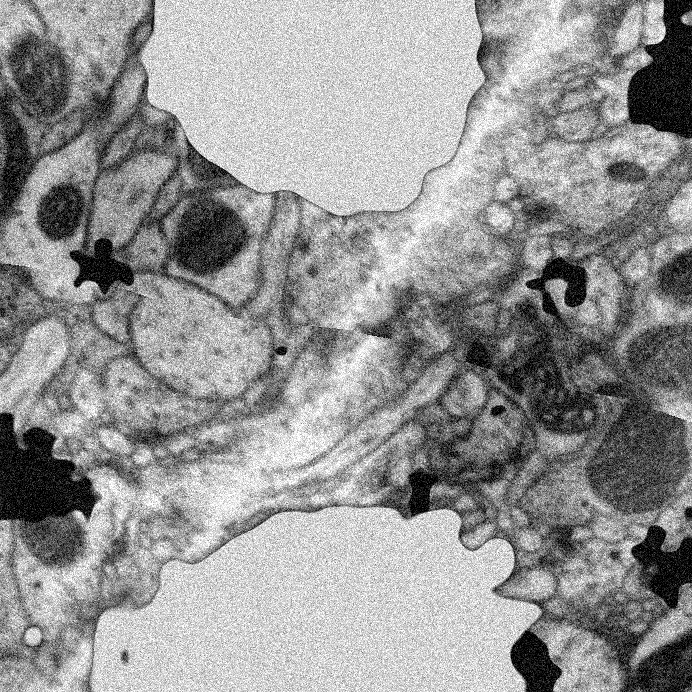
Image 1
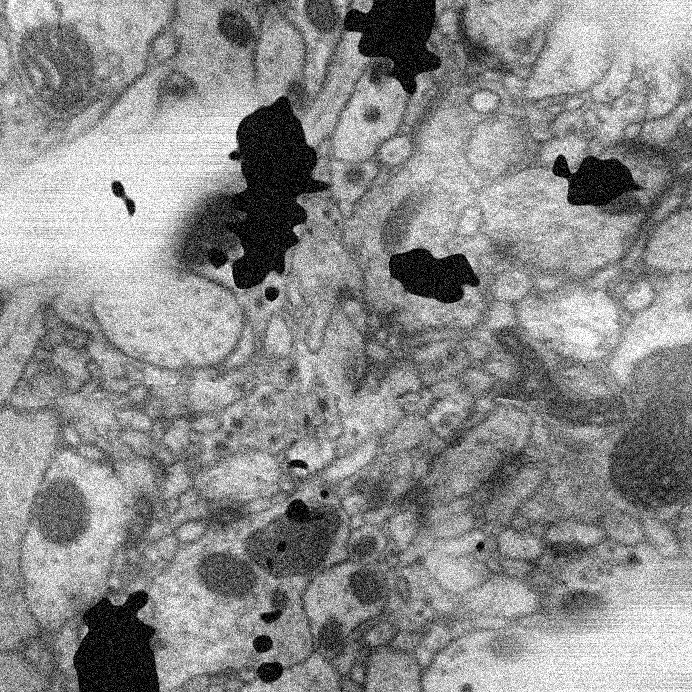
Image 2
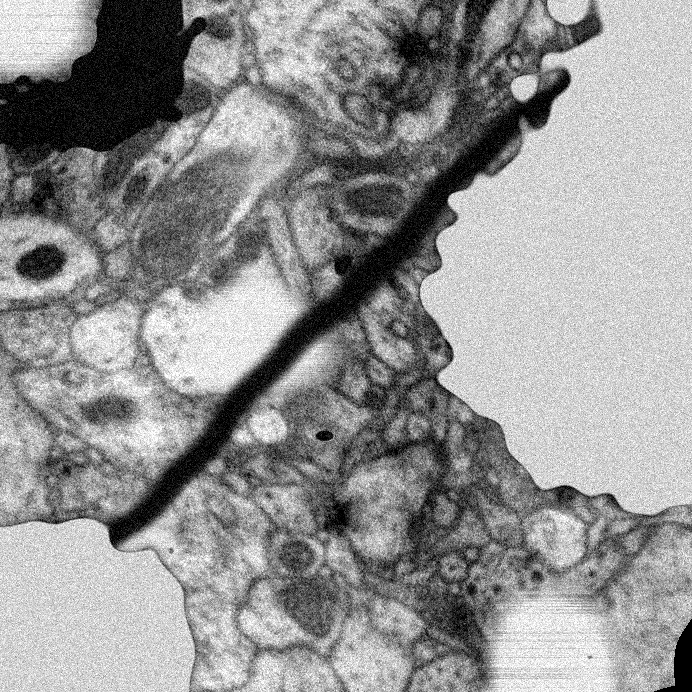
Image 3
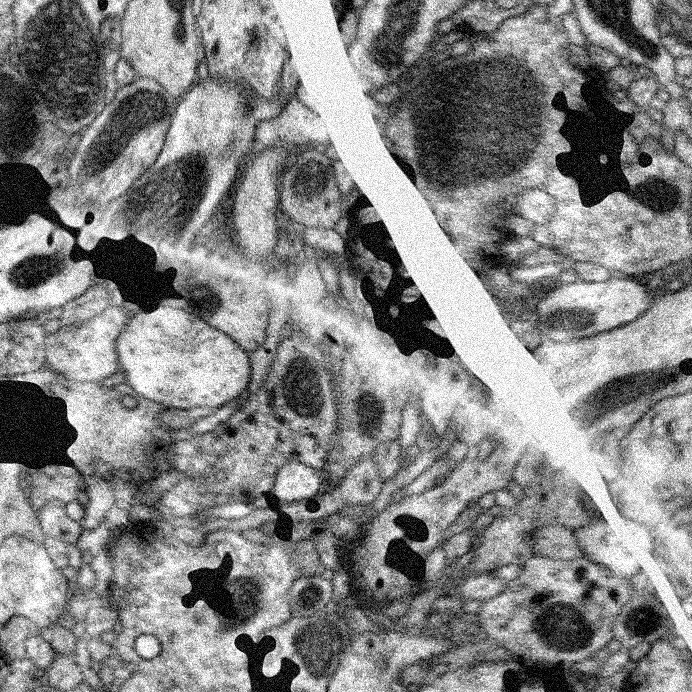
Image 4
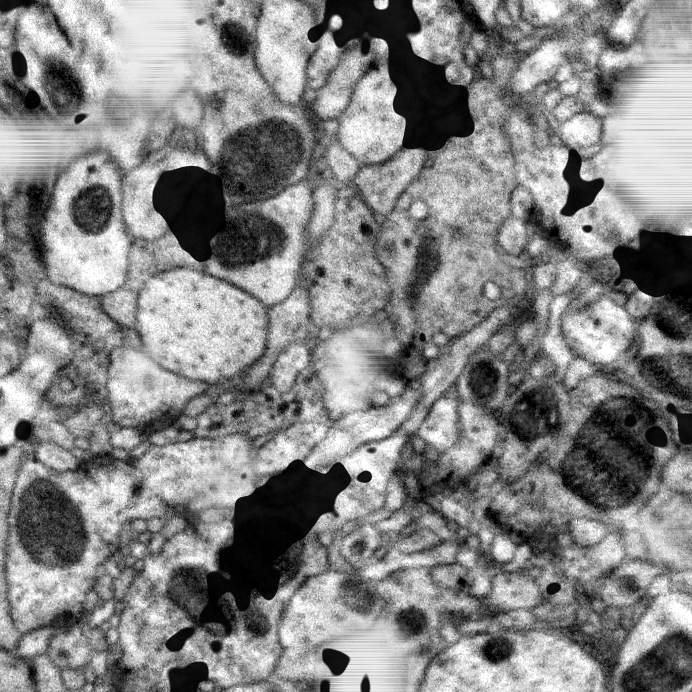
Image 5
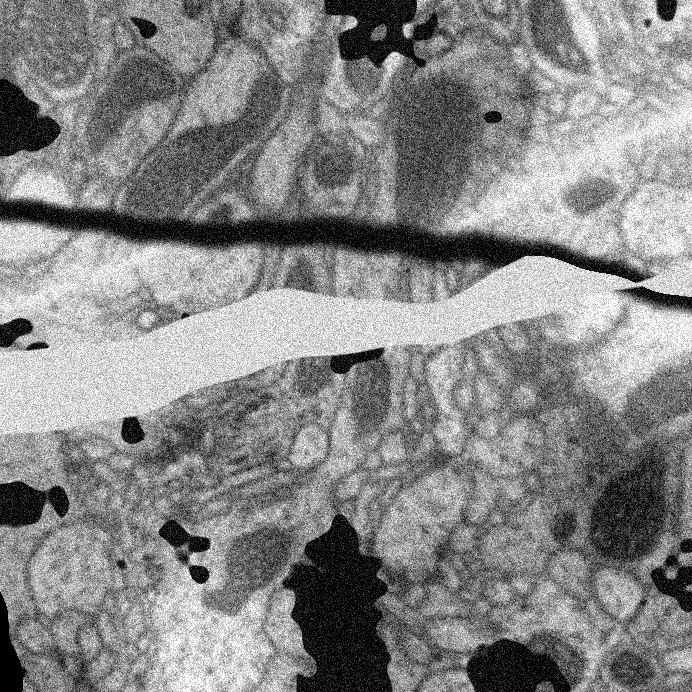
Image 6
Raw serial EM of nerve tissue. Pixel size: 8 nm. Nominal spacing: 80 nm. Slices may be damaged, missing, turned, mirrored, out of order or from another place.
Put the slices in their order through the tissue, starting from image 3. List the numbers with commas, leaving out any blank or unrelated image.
3, 4, 6, 2, 1, 5

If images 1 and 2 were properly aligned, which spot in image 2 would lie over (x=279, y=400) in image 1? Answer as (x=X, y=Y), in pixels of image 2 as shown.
(x=252, y=376)

